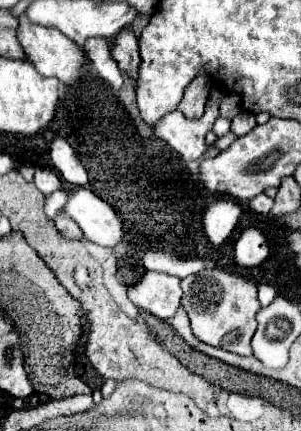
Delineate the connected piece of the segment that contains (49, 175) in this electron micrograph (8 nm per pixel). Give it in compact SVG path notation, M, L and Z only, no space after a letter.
M37 168L35 176L33 176L33 182L43 196L49 196L55 190L61 188L61 178L53 168Z

